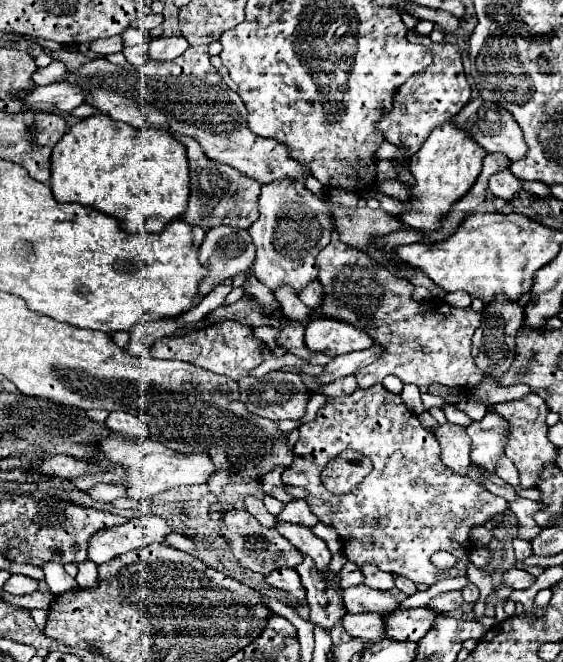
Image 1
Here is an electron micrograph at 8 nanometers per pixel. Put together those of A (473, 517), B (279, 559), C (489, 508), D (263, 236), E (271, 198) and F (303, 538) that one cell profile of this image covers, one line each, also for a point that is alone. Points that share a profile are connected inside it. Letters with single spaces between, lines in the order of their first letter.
A C
B
D E
F

